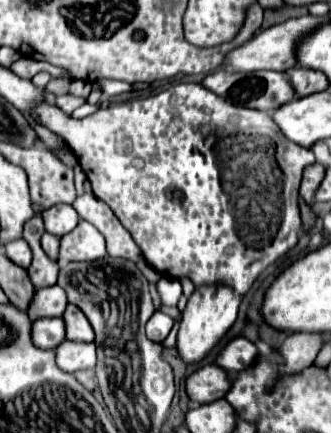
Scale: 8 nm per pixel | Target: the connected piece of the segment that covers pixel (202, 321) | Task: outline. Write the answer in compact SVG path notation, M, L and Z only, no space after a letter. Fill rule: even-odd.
M225 283L217 285L201 285L193 291L193 295L187 301L187 307L183 311L179 335L177 335L177 351L181 359L189 363L197 363L205 357L209 349L213 349L219 339L229 331L229 327L237 319L237 309L239 309L239 295L235 293L233 287Z

